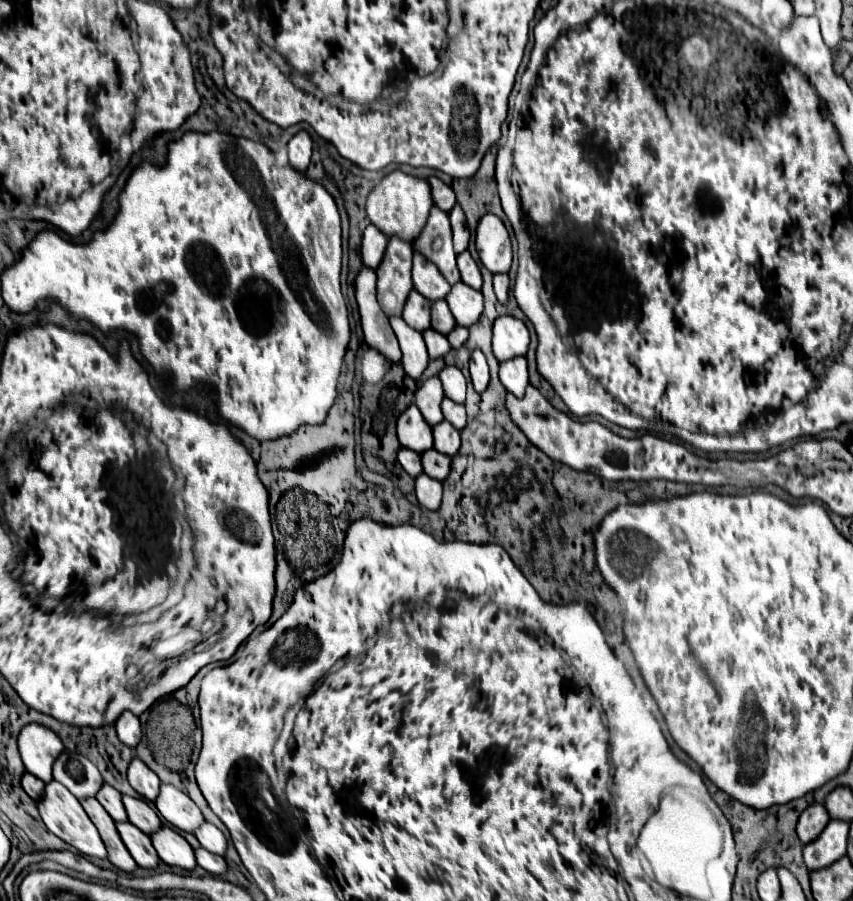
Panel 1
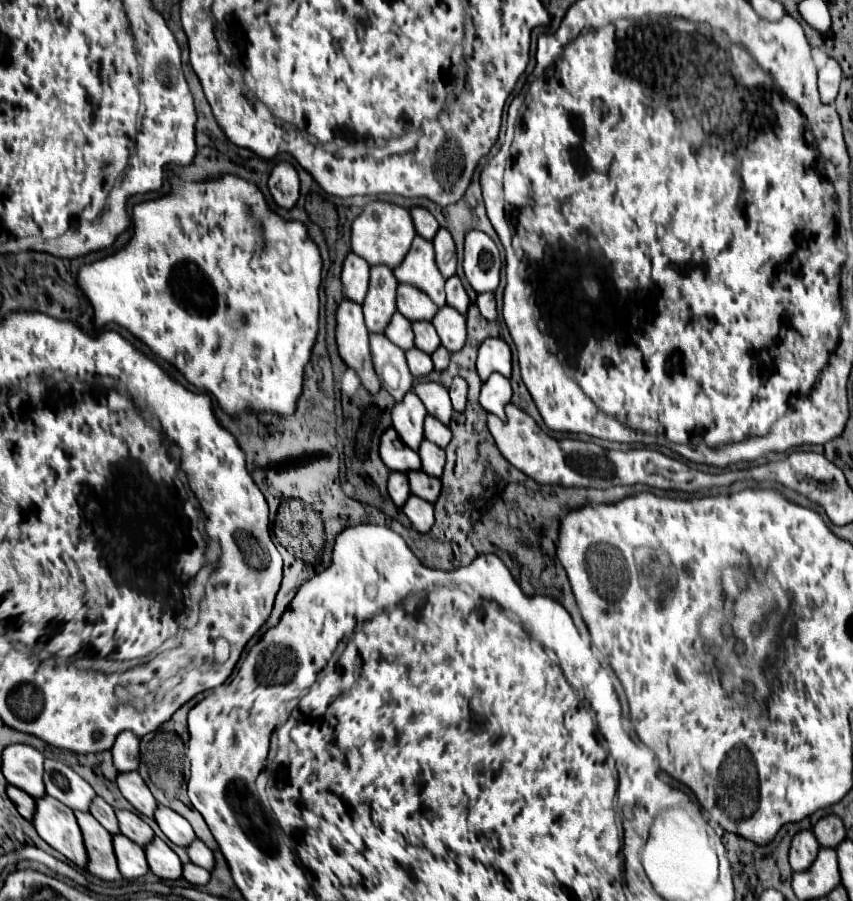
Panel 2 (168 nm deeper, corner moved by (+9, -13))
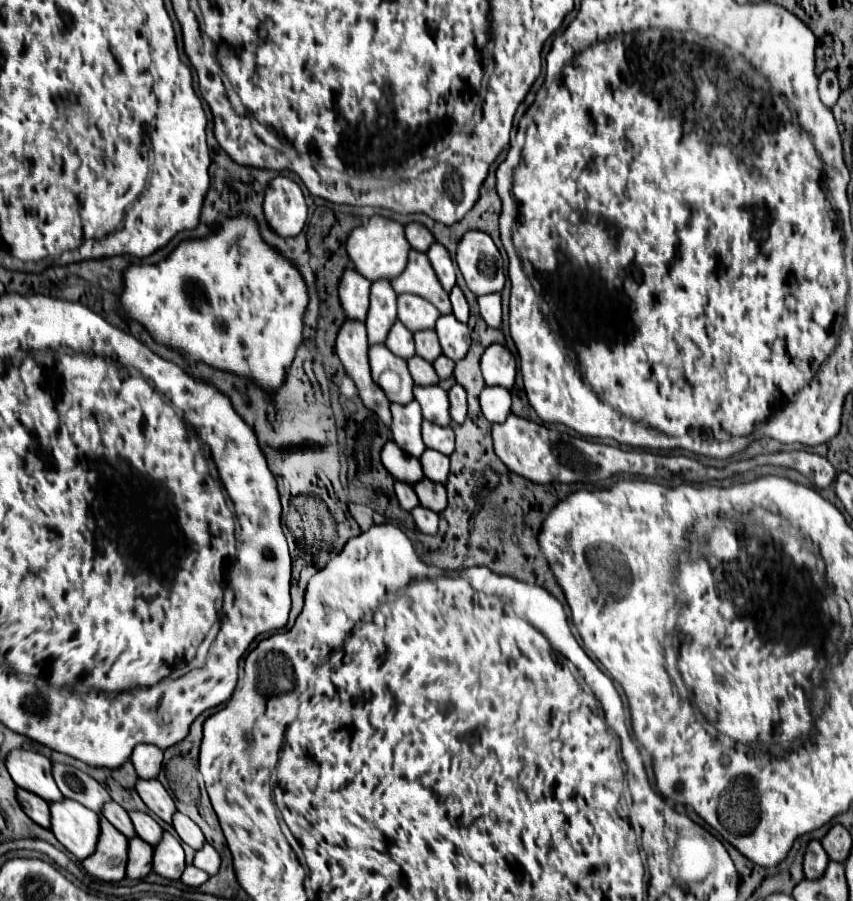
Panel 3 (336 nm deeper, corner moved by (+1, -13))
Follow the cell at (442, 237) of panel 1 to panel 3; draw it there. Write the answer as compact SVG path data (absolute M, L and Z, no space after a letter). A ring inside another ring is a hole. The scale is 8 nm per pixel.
M410 251L406 269L402 271L402 275L392 279L390 285L398 295L412 293L412 295L418 295L418 297L430 301L442 315L452 313L448 293L442 289L434 269L430 267L430 261L428 261L426 253Z

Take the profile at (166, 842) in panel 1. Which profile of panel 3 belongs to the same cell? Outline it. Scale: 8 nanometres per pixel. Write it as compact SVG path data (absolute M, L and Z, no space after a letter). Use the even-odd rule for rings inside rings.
M164 833L162 841L154 847L152 857L152 871L164 879L178 879L182 875L184 863L184 849L170 833Z

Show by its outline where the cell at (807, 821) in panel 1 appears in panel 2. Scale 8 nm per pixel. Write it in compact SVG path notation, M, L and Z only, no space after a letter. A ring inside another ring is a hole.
M802 829L800 833L794 835L792 845L790 845L790 865L794 871L804 871L812 865L812 861L818 855L818 841L812 833L812 829Z

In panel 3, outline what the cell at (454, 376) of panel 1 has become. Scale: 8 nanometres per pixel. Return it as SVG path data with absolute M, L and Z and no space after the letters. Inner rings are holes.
M430 385L430 387L414 387L414 399L420 403L422 409L422 417L436 423L436 425L450 425L450 401L448 401L448 393L444 389L440 389L438 385Z

